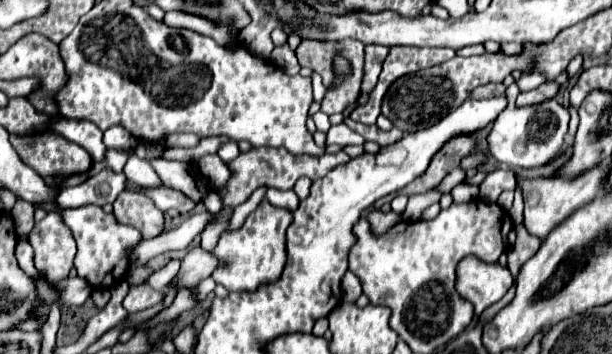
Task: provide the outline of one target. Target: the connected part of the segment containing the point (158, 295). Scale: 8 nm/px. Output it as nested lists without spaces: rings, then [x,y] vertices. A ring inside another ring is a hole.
[[[140,284],[140,286],[132,286],[128,296],[124,298],[124,308],[132,314],[132,312],[140,312],[140,310],[146,310],[146,308],[152,308],[154,304],[162,302],[164,298],[164,292],[158,292],[154,290],[152,286],[148,284]]]

